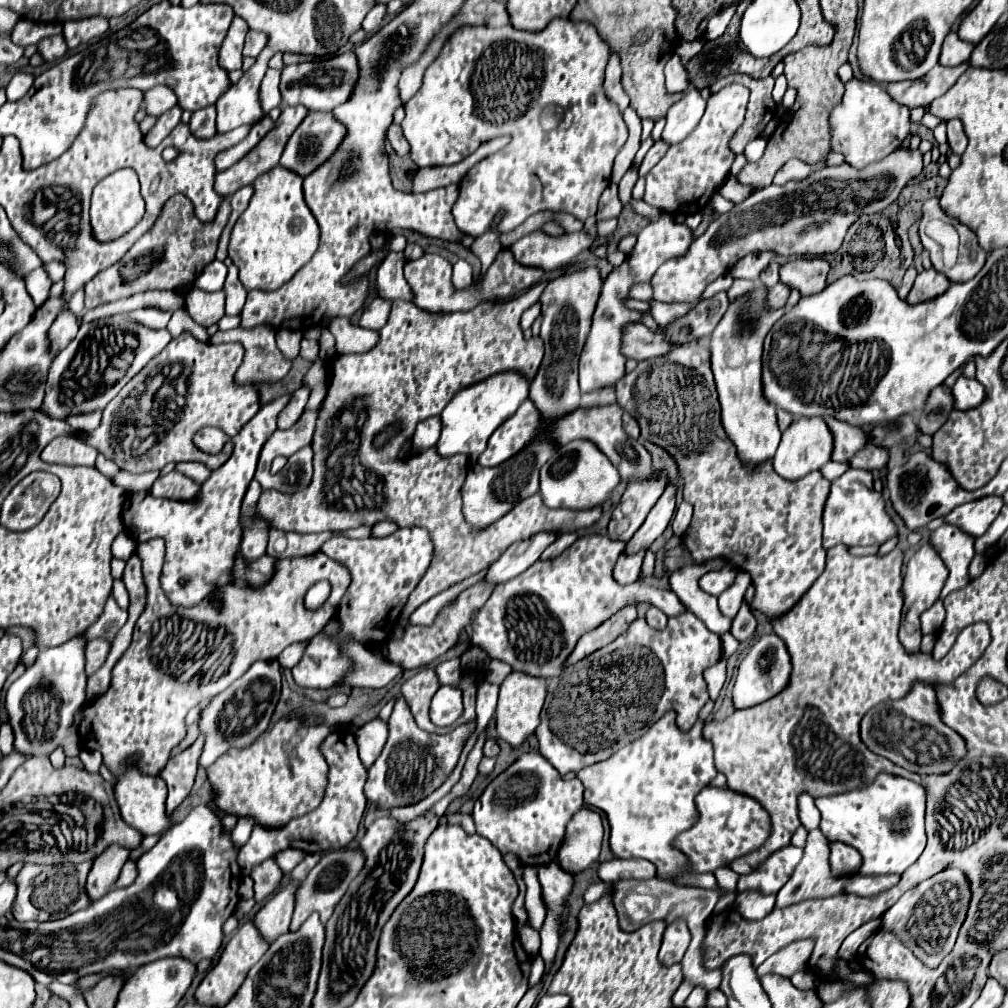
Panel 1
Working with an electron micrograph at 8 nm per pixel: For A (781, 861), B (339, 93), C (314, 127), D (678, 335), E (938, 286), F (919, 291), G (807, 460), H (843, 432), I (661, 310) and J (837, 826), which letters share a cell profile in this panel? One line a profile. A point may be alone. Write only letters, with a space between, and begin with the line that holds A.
A
B
C
D
E F
G
H
I
J

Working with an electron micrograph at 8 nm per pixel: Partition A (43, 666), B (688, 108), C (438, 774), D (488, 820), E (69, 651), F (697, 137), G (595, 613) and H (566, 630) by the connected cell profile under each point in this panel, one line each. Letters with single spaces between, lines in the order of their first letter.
A E
B
C
D
F
G H

